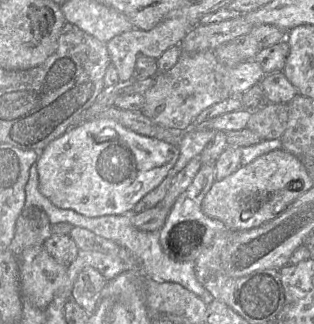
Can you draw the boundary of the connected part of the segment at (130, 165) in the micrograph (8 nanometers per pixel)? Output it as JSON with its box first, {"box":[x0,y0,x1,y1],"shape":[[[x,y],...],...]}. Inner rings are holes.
{"box":[36,118,179,217],"shape":[[[110,118],[83,121],[50,142],[36,161],[39,191],[53,205],[70,209],[86,217],[133,213],[135,205],[165,179],[179,157],[179,148],[156,138],[140,135]],[[112,135],[112,140],[96,142],[96,137]]]}

